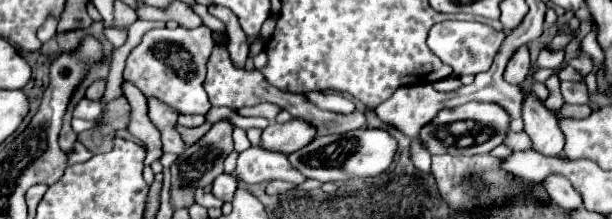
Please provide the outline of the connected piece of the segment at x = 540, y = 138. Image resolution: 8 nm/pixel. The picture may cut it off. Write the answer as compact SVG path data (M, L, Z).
M530 76L520 84L520 88L524 90L524 98L528 98L528 102L524 102L522 114L524 132L530 136L536 152L544 156L556 156L564 148L564 134L552 112L546 110L544 102L532 90L534 84L536 80Z

